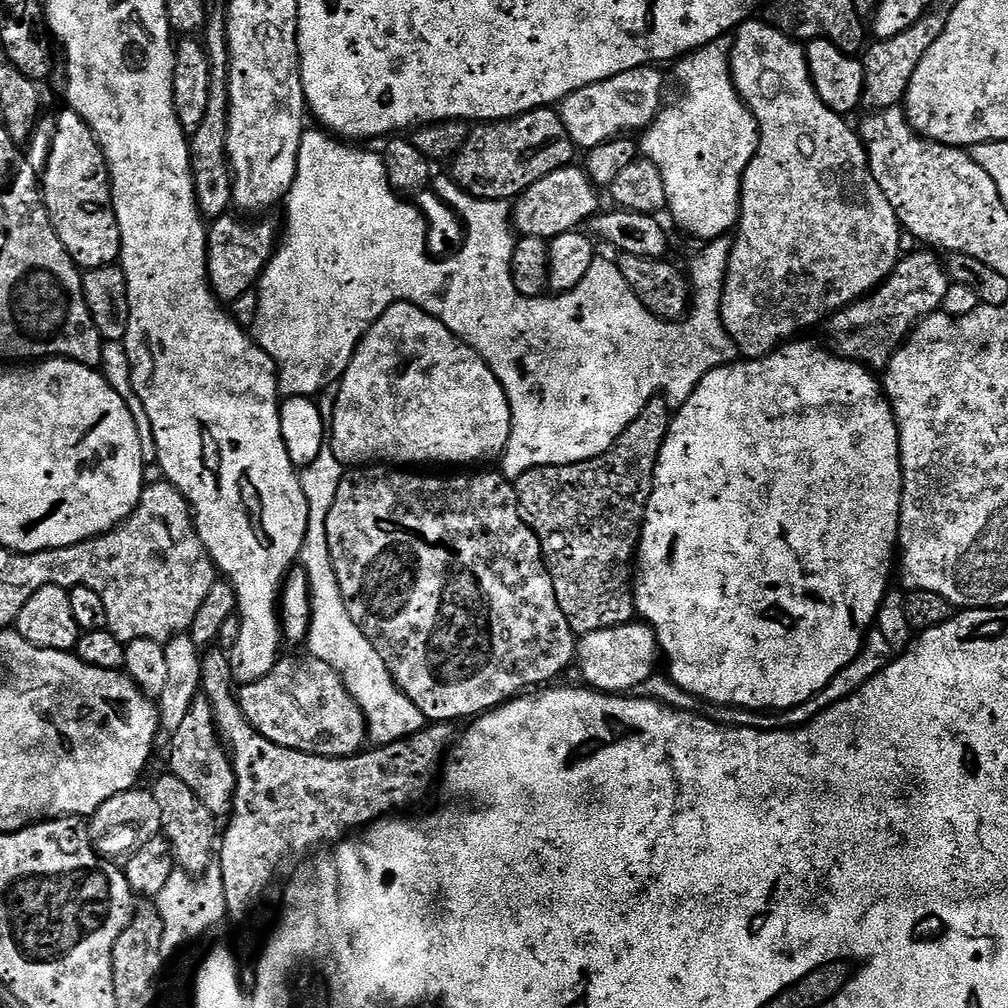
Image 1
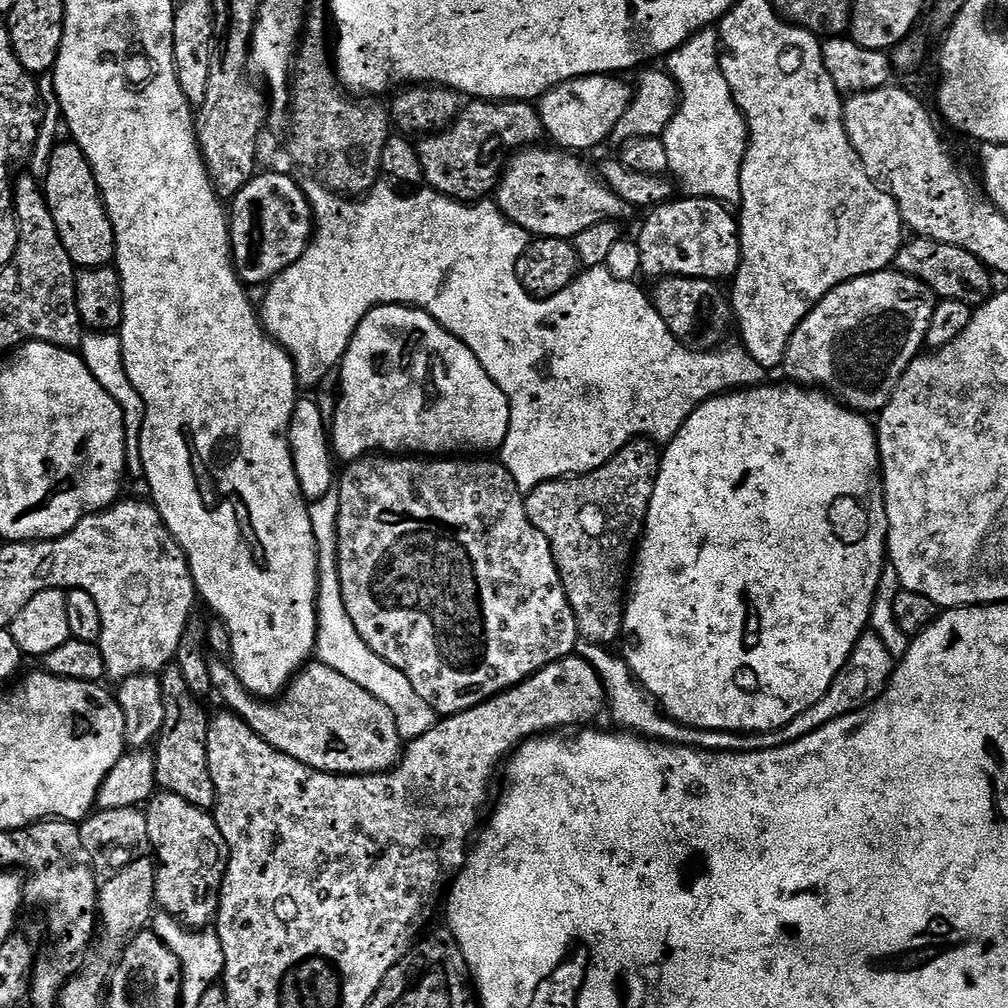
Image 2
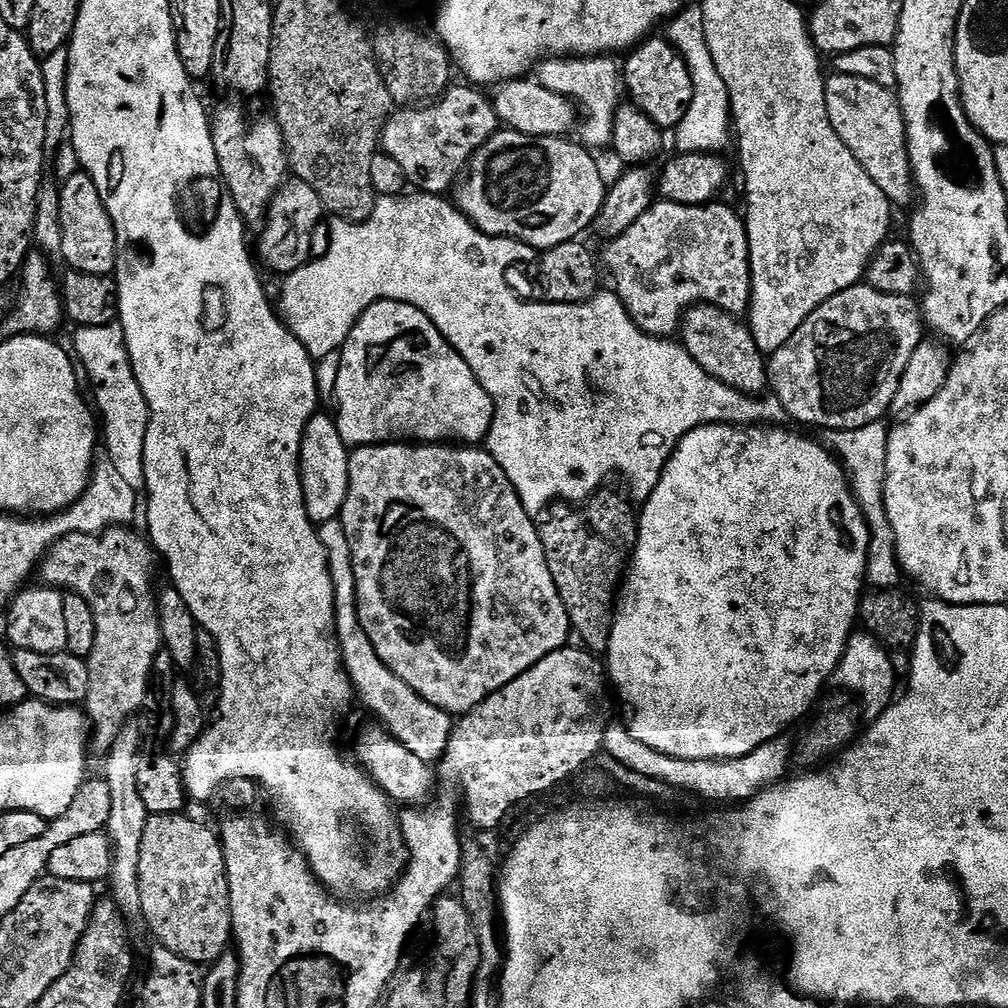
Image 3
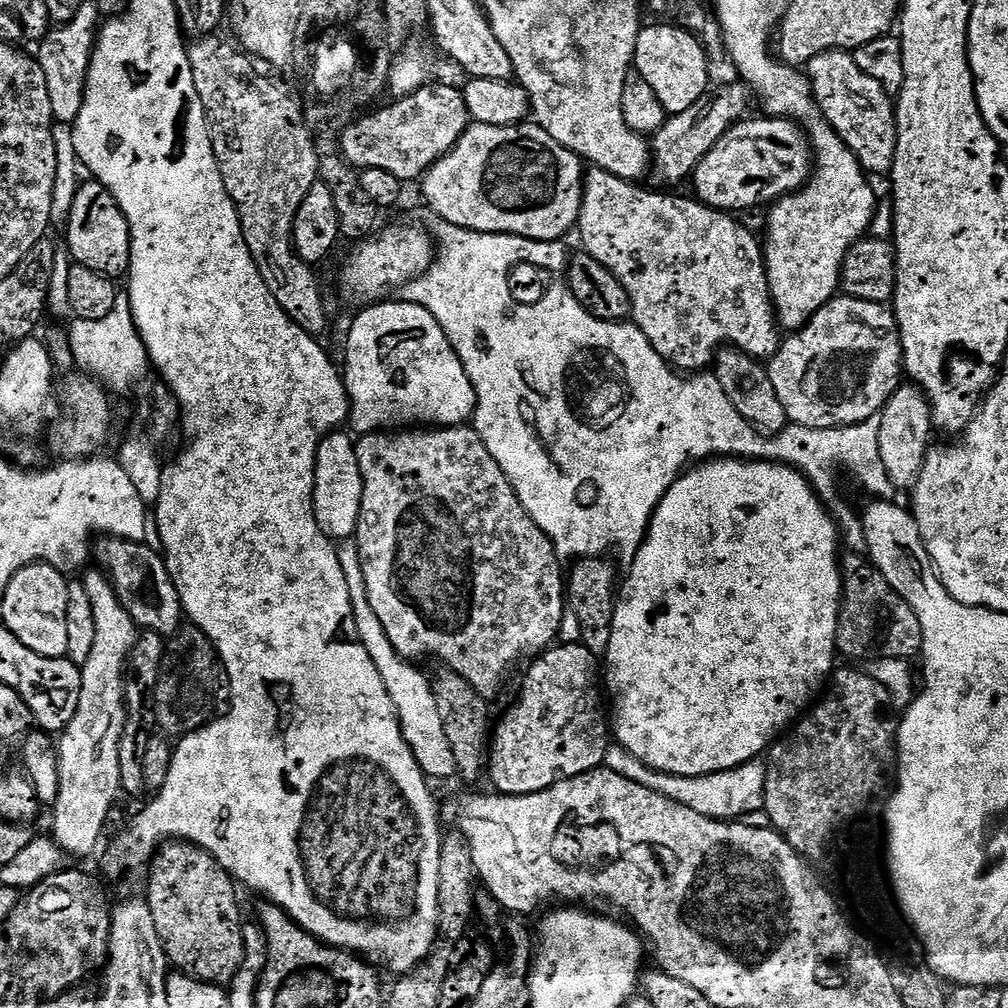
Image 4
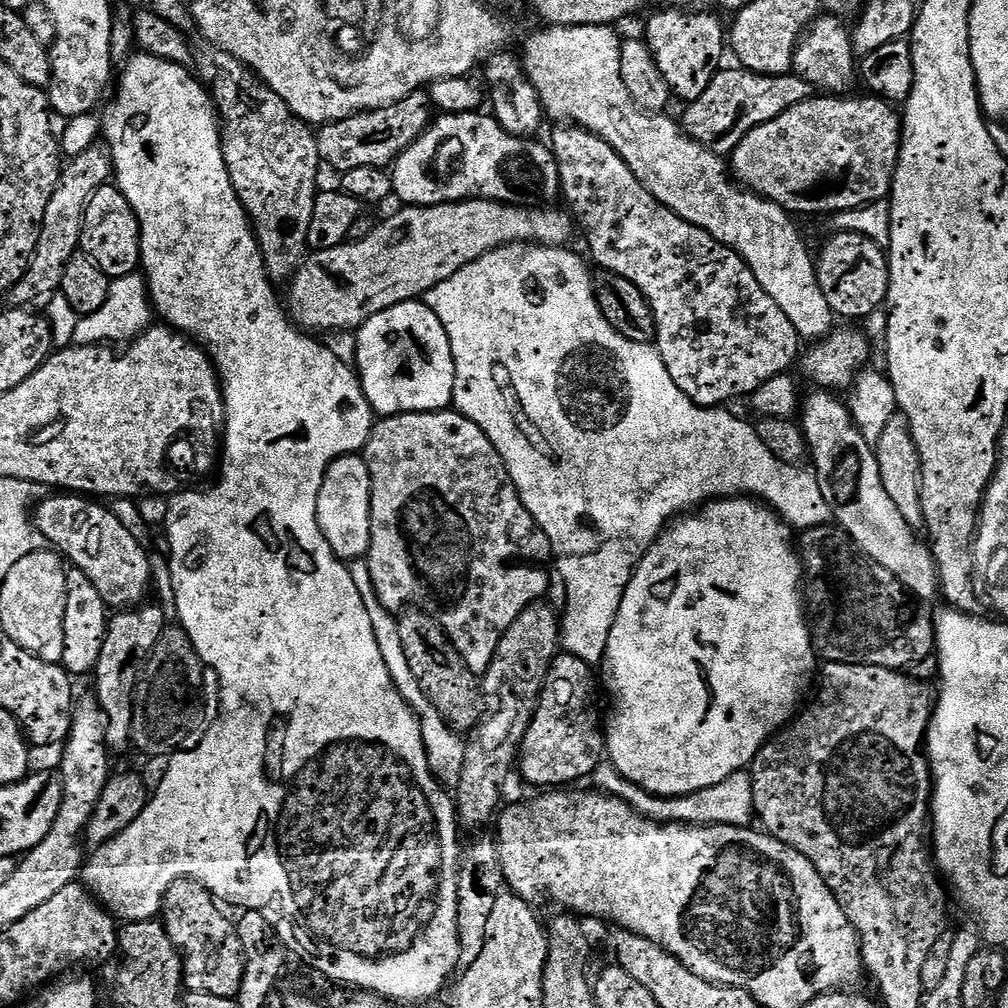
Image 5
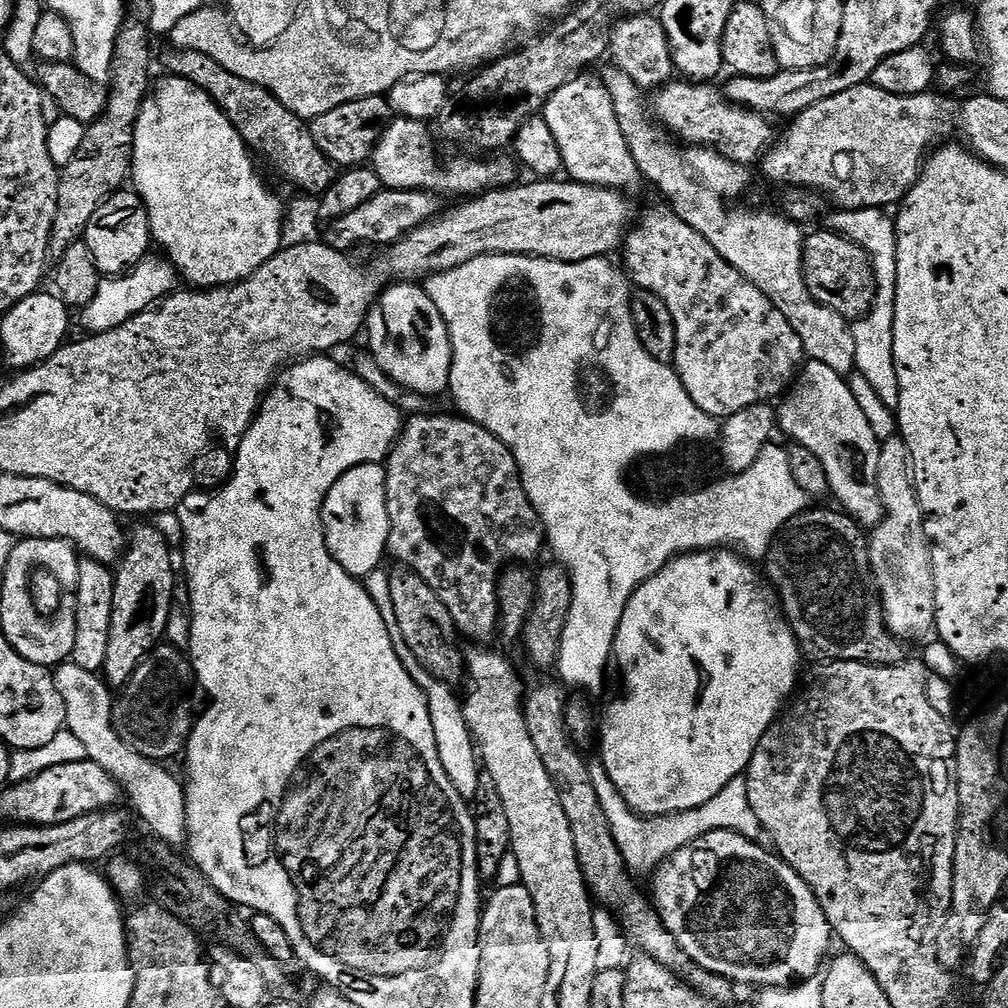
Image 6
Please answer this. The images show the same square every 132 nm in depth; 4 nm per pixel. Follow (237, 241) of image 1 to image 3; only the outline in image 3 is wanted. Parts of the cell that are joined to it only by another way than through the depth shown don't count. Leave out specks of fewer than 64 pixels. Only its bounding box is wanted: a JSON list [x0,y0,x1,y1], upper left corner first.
[259,178,326,274]

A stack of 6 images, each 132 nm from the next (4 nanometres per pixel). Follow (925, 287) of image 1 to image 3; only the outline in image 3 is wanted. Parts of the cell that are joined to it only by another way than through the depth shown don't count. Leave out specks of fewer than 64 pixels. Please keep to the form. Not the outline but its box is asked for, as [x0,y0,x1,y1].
[768,282,922,430]

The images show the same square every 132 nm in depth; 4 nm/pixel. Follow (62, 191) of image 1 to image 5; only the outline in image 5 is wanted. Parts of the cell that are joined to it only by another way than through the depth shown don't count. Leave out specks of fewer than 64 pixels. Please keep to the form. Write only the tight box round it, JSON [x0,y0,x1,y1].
[80,186,141,278]

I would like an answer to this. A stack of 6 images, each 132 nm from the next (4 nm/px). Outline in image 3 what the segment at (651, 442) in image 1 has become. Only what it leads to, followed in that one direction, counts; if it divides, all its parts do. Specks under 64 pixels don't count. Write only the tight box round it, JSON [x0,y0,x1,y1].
[539,491,638,654]

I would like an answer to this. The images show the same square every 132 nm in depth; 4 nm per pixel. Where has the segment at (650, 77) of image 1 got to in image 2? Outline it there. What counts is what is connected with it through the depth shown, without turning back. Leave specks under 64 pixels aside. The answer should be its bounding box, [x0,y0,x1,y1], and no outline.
[538,75,633,154]

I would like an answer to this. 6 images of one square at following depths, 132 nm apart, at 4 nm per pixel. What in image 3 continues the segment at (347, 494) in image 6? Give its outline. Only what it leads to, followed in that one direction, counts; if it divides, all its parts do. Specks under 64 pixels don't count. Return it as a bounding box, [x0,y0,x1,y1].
[300,415,350,526]

